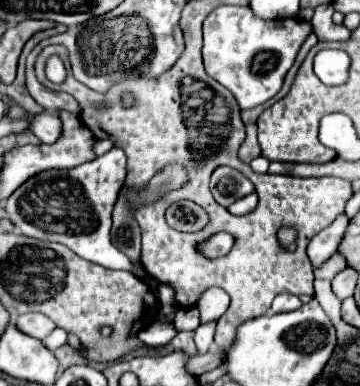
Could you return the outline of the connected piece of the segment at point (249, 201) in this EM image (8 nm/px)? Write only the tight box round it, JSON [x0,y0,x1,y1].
[227,193,257,215]

